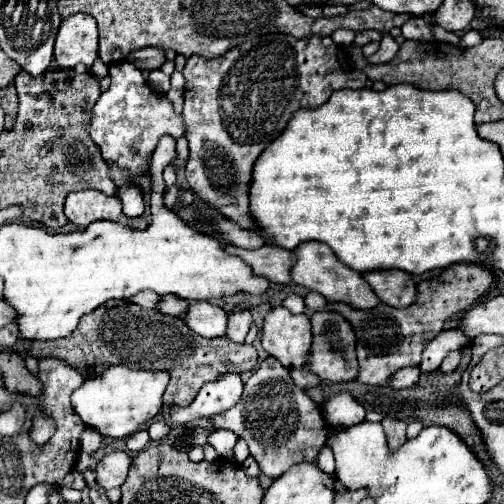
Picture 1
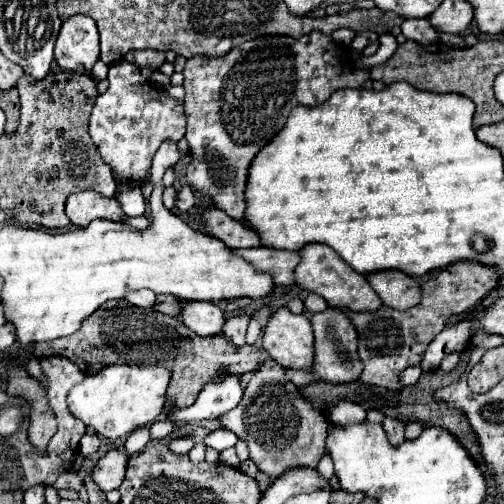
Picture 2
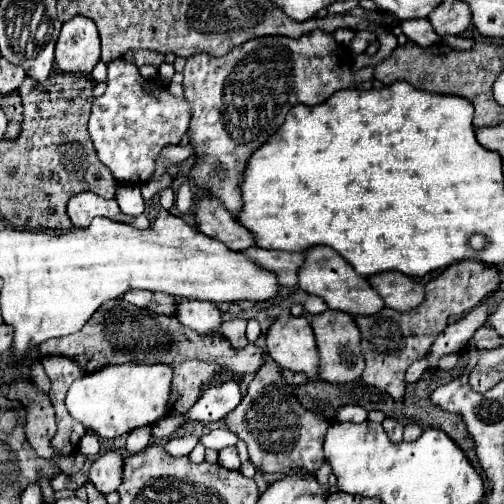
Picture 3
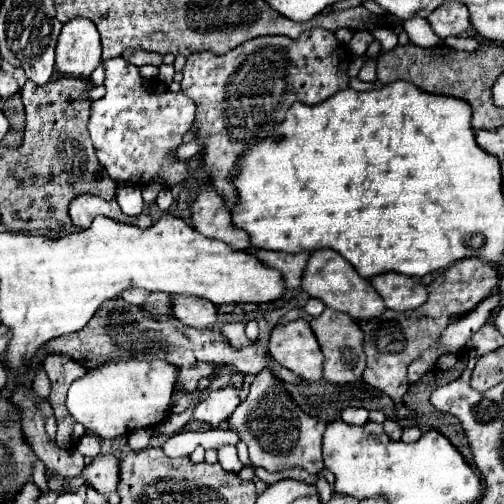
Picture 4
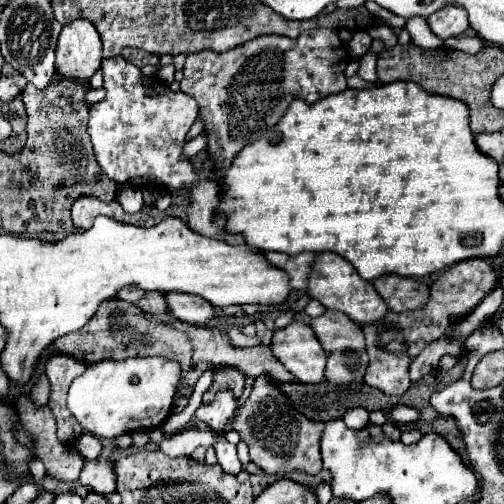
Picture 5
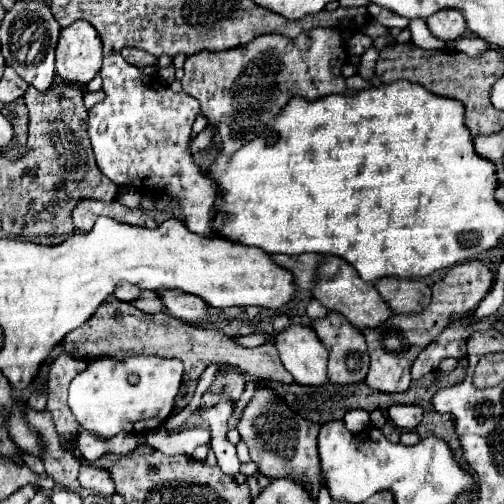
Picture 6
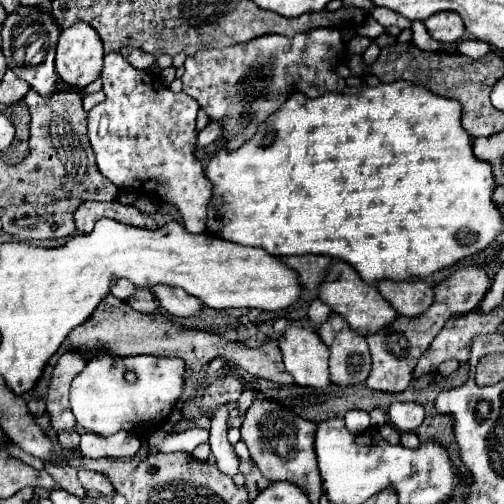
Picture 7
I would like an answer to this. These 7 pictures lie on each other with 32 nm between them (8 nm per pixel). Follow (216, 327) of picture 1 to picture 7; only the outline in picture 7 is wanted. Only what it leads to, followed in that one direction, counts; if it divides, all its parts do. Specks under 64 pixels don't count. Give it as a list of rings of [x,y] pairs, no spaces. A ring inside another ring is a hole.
[[[156,286],[156,288],[150,288],[150,292],[152,292],[154,298],[158,300],[158,304],[160,304],[164,310],[168,310],[172,316],[188,318],[188,316],[196,316],[196,314],[202,312],[200,300],[196,300],[194,296],[188,296],[182,288]]]

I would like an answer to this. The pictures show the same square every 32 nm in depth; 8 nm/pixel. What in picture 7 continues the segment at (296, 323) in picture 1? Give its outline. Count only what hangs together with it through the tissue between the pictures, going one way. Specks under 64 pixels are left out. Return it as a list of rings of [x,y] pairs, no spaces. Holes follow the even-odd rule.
[[[290,326],[280,338],[278,346],[282,350],[284,366],[286,370],[294,376],[294,382],[300,386],[310,386],[310,388],[326,388],[332,384],[330,372],[328,372],[328,346],[320,340],[316,328],[304,328],[304,326]]]

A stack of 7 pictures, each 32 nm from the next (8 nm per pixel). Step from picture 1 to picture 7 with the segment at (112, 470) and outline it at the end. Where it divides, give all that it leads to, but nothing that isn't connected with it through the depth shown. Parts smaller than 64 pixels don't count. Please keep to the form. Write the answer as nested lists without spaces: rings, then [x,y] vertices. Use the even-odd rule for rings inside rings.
[[[78,470],[78,478],[80,478],[80,482],[82,482],[82,486],[84,486],[86,490],[94,490],[94,492],[98,492],[98,494],[102,494],[102,496],[108,496],[108,498],[114,494],[112,484],[110,484],[110,482],[106,480],[106,476],[100,474],[100,472]]]

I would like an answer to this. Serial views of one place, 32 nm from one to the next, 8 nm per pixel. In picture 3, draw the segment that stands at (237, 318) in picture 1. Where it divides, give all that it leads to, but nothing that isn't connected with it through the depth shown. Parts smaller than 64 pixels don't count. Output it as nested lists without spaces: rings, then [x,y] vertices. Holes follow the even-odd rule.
[[[230,320],[220,326],[220,332],[232,342],[234,348],[244,348],[246,340],[246,320]]]

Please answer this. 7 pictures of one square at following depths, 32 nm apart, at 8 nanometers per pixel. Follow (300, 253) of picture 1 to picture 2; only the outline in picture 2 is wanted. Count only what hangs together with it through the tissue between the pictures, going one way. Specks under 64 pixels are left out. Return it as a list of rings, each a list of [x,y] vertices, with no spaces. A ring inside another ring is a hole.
[[[308,244],[300,250],[300,256],[302,262],[296,268],[296,284],[308,292],[320,294],[328,302],[328,306],[346,308],[352,312],[374,312],[382,306],[380,296],[376,296],[366,276],[354,272],[348,264],[344,264],[344,260],[340,260],[340,256],[332,248],[324,244]]]

